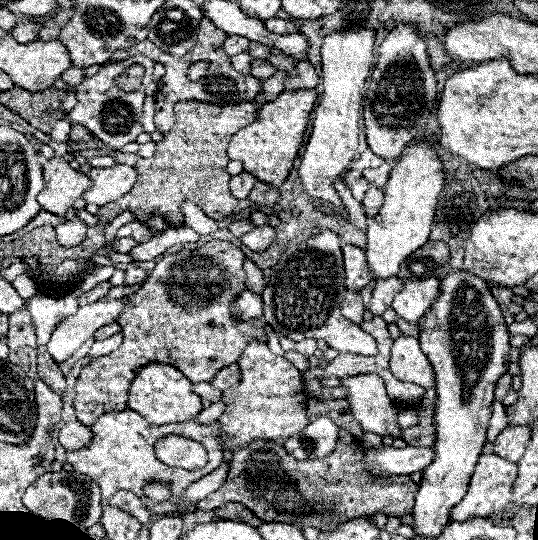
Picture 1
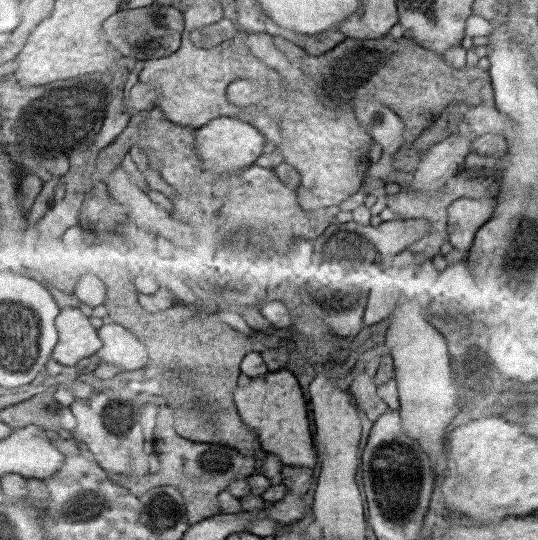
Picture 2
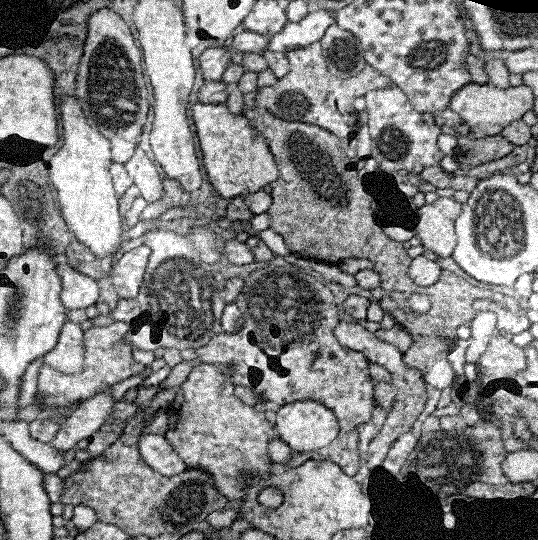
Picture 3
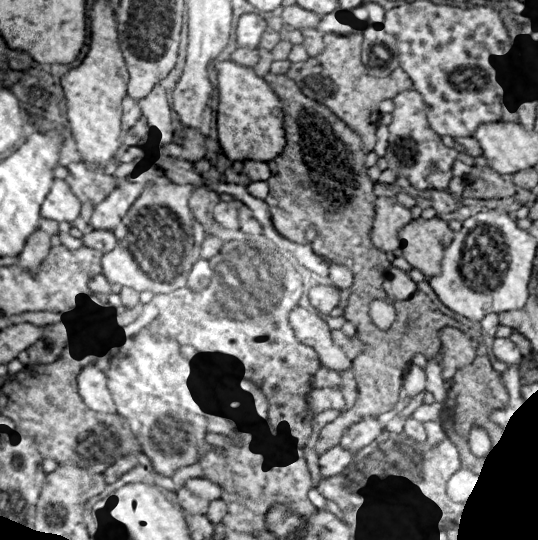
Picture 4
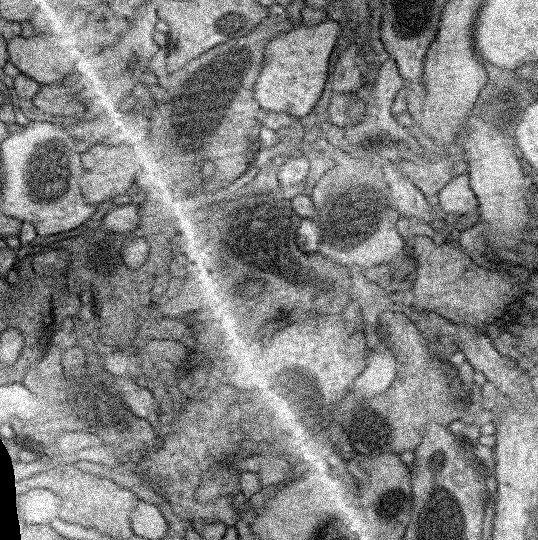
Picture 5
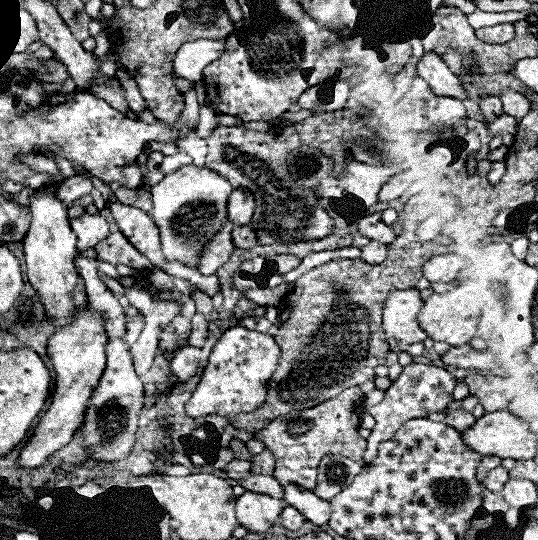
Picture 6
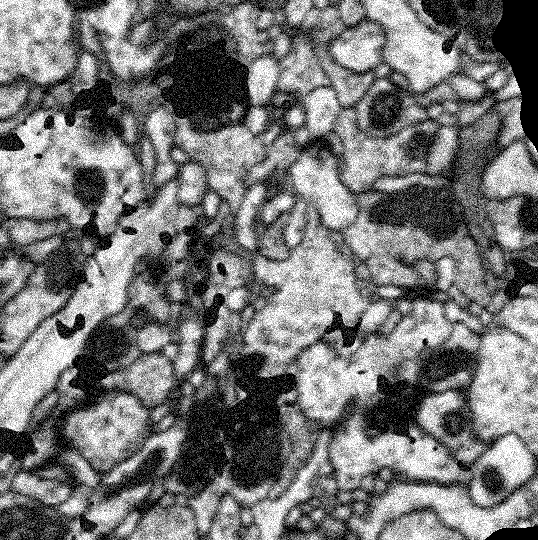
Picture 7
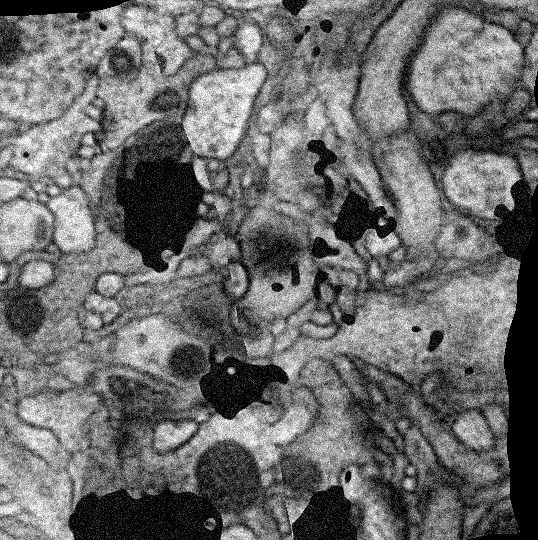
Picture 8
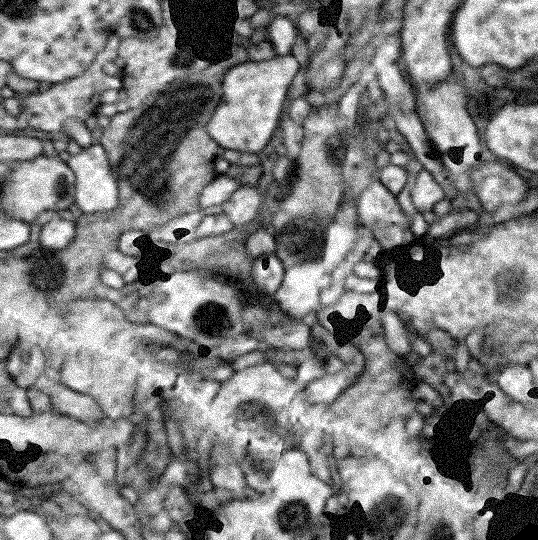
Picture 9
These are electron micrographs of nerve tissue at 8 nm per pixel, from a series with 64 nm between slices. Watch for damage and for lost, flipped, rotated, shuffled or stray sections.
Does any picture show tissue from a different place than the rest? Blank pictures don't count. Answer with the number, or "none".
7

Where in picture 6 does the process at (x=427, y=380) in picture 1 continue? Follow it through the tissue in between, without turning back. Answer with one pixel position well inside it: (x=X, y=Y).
(x=74, y=186)

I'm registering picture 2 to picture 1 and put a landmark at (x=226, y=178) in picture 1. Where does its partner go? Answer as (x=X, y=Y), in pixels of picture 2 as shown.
(x=238, y=370)

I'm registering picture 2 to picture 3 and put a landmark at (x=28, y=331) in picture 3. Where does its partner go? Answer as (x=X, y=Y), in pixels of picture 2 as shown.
(x=506, y=243)

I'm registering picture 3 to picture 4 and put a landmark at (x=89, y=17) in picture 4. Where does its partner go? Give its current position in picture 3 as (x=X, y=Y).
(x=52, y=102)

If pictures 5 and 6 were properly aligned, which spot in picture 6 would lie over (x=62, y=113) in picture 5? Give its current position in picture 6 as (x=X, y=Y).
(x=487, y=378)

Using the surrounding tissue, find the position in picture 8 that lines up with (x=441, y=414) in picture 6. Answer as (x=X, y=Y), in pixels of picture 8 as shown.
(x=23, y=129)

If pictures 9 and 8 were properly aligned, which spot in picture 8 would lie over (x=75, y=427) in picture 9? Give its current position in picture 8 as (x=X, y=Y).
(x=32, y=460)

